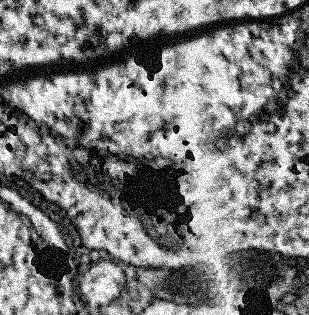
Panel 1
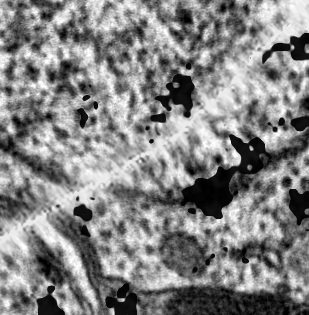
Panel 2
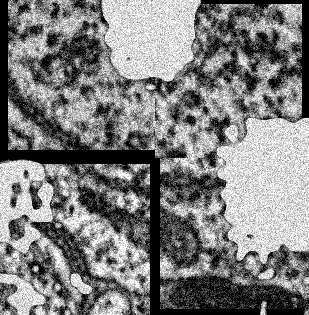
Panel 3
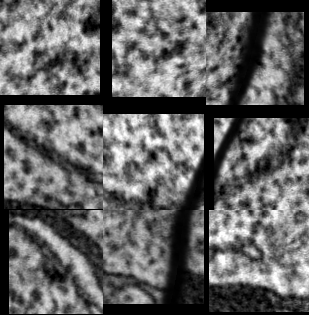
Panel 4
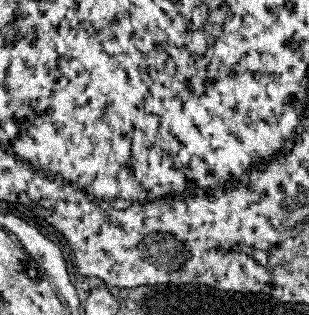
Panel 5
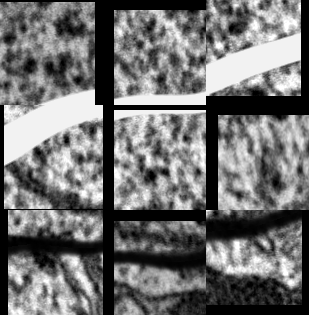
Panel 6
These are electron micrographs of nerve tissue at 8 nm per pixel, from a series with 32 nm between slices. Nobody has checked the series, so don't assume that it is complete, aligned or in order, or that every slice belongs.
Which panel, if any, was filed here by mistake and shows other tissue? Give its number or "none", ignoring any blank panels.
none

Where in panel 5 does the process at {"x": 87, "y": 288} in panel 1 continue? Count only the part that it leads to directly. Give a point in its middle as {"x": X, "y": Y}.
{"x": 101, "y": 306}

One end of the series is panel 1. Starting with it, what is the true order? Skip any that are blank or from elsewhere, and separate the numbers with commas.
1, 3, 4, 6, 2, 5

